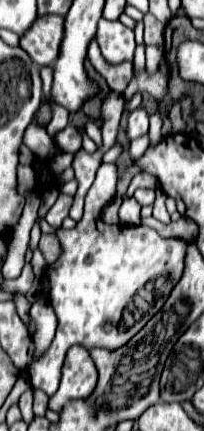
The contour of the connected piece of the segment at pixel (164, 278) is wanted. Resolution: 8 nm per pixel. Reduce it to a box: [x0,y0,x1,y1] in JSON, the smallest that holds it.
[38,163,186,395]

